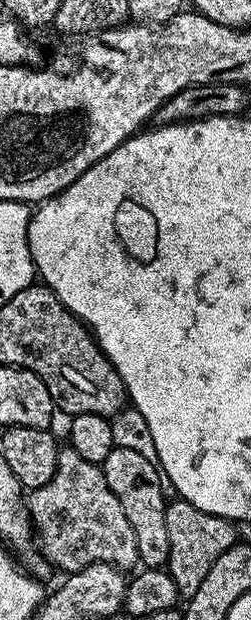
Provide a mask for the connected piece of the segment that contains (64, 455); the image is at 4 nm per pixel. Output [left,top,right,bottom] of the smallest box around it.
[25,447,139,574]

